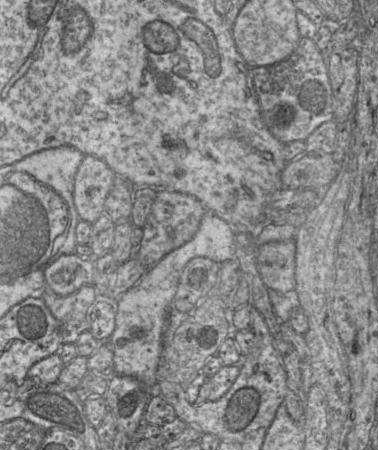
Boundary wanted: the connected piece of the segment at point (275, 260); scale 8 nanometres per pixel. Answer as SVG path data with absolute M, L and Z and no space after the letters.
M295 241L269 242L259 246L257 267L268 289L281 294L293 291L296 286Z

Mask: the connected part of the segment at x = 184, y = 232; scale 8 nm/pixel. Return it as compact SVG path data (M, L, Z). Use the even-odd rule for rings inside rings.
M158 189L151 212L143 229L139 251L134 254L146 269L150 269L171 251L190 241L197 232L203 215L207 212L195 197L166 189Z

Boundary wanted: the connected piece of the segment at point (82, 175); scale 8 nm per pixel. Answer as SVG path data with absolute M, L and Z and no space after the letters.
M85 155L74 179L73 200L80 220L93 224L102 214L105 213L105 200L109 194L115 173L101 159L93 155Z

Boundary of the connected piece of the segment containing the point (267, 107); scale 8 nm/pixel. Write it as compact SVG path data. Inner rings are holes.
M300 37L296 49L283 61L251 68L262 119L283 144L306 138L322 123L334 119L332 88L321 51L310 38Z

